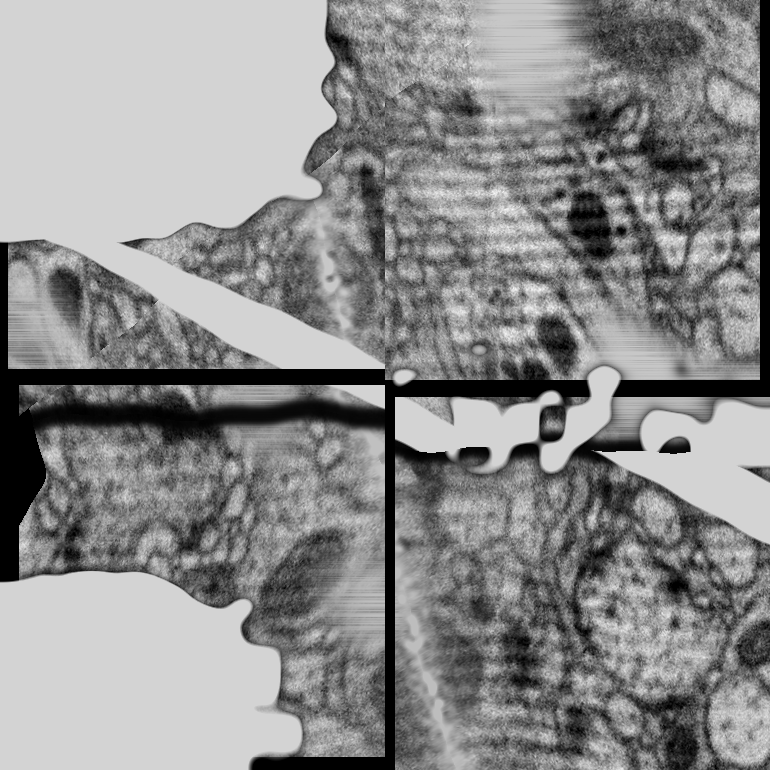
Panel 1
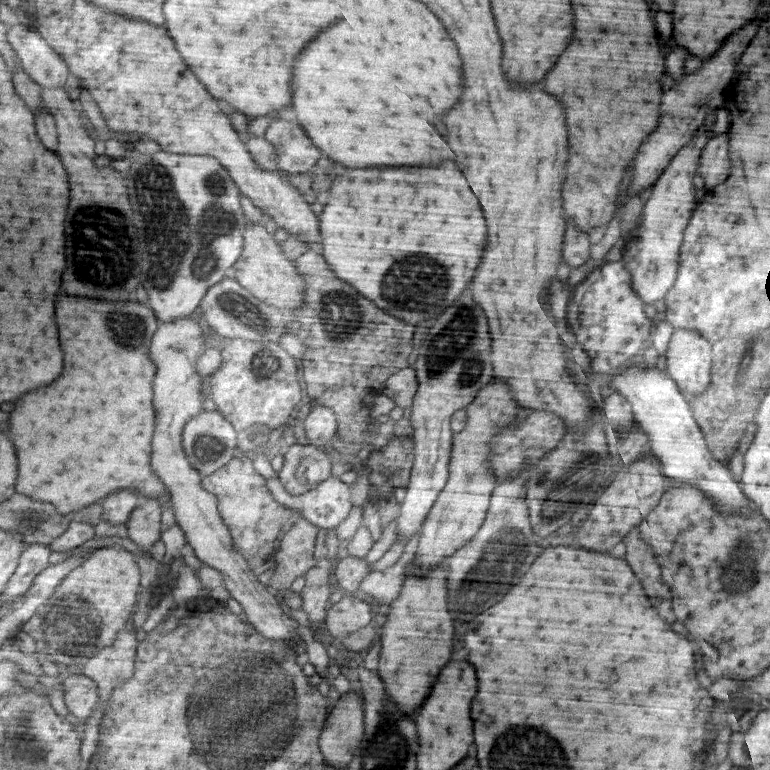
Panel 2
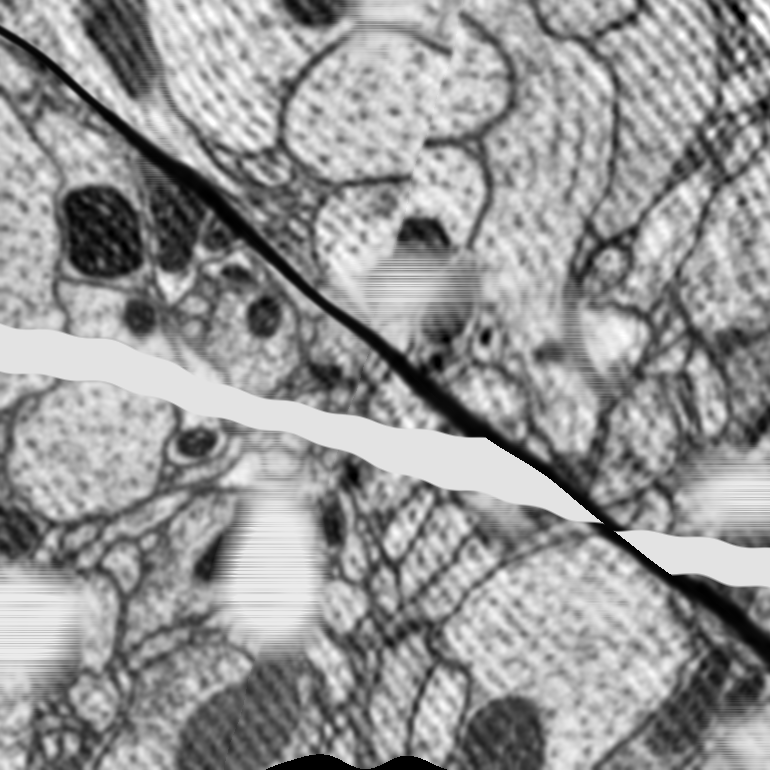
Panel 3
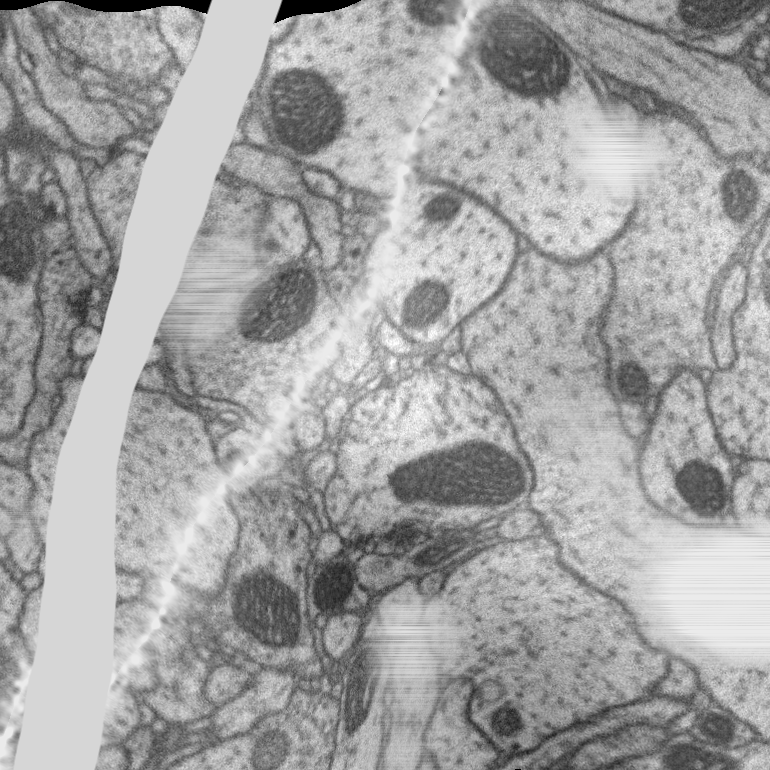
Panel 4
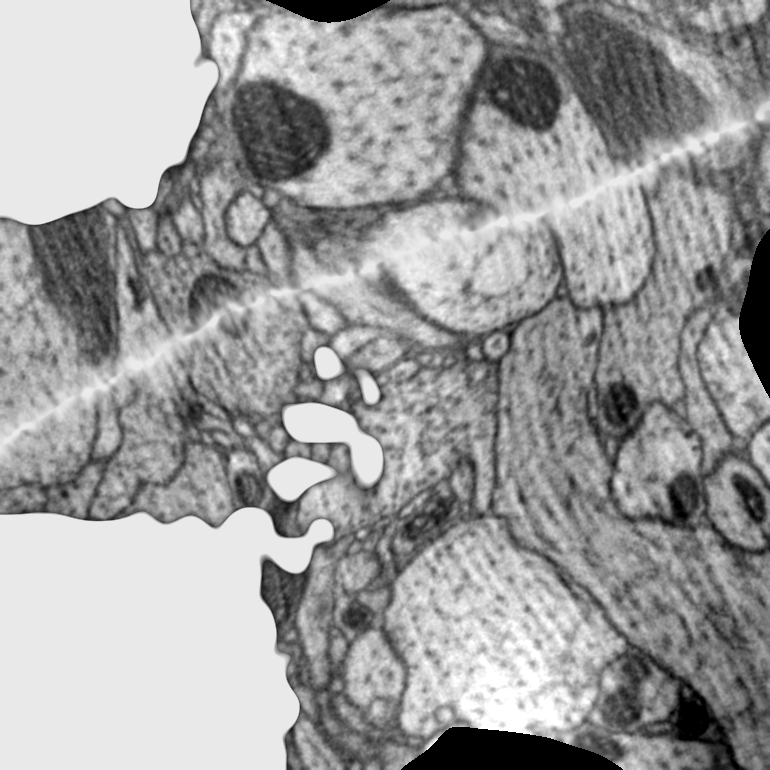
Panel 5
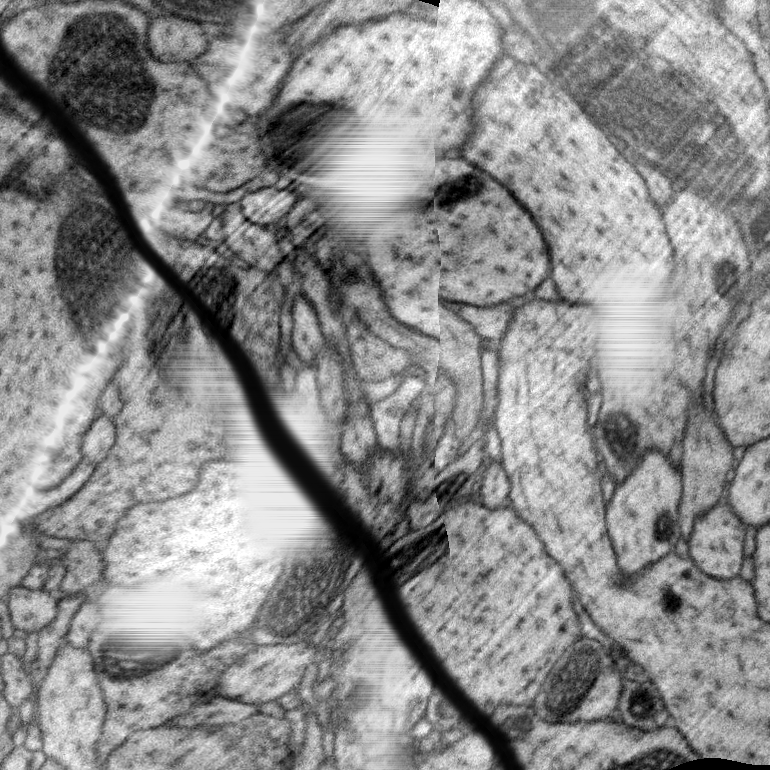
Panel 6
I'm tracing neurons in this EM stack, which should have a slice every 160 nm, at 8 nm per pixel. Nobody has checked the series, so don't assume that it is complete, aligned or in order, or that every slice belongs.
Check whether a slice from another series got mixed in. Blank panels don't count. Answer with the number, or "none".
1

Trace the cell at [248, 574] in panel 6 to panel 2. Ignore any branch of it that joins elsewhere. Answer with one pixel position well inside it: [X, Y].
[89, 434]

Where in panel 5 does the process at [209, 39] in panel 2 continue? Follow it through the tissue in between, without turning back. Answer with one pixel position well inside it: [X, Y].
[397, 79]

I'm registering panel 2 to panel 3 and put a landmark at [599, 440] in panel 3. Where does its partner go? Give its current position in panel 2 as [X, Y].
[616, 466]

